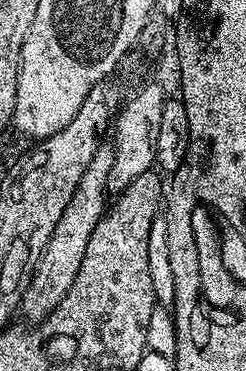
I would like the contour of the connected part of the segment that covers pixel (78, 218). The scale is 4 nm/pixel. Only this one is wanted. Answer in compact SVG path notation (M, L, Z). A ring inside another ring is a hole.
M98 147L97 153L91 158L91 164L87 170L83 170L83 178L67 202L67 210L63 210L63 218L55 226L55 234L47 242L47 246L41 251L39 262L33 271L31 282L21 299L20 315L26 316L29 322L40 322L59 306L63 300L63 294L71 290L71 282L75 282L75 274L79 274L79 266L83 266L83 254L87 254L87 242L91 242L91 234L95 226L101 221L101 217L107 211L107 185L109 174L113 165L113 153L108 147Z

